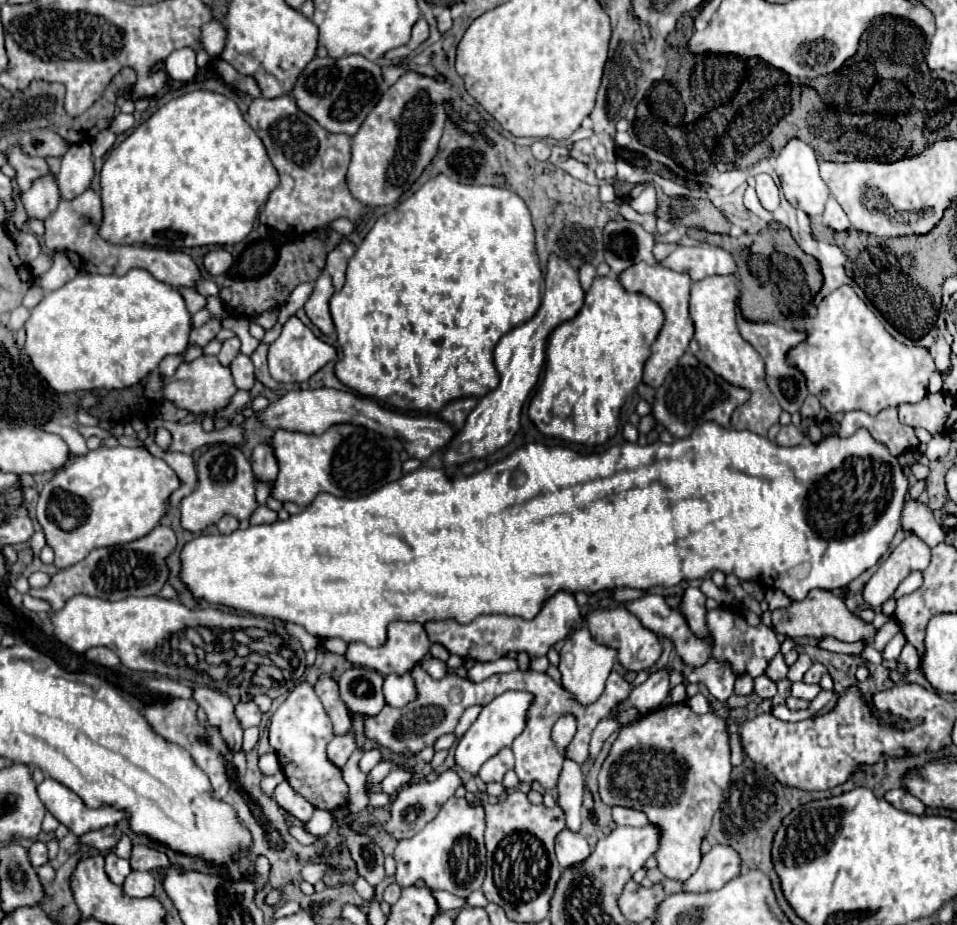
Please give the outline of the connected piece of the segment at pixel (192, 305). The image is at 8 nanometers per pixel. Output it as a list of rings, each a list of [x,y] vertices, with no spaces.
[[[178,287],[178,293],[184,297],[184,303],[186,303],[186,309],[194,315],[198,309],[206,307],[206,297],[200,295],[196,289],[180,289]]]

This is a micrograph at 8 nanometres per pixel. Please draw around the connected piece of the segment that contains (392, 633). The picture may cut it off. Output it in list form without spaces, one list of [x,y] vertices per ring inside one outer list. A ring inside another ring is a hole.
[[[392,621],[392,625],[388,625],[388,637],[384,641],[382,647],[366,647],[364,643],[348,643],[346,649],[346,659],[354,665],[362,665],[368,669],[374,669],[382,675],[390,675],[390,673],[406,673],[412,671],[412,667],[422,661],[422,657],[428,653],[430,649],[430,641],[424,633],[424,627],[420,623],[408,623],[408,621]]]

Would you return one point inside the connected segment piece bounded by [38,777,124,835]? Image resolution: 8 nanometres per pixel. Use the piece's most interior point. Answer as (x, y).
(65, 805)

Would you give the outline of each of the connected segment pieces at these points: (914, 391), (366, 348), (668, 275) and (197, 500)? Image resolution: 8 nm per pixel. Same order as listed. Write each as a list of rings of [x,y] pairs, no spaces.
[[[844,285],[828,293],[818,305],[814,315],[802,317],[802,327],[806,339],[788,351],[788,363],[796,365],[804,373],[808,391],[818,397],[820,405],[828,413],[848,413],[866,411],[870,415],[880,413],[886,407],[898,407],[902,403],[918,403],[928,391],[930,373],[936,365],[924,347],[906,347],[898,343],[878,321],[874,311],[854,293],[852,287]]]
[[[438,175],[426,181],[412,197],[402,201],[396,209],[382,215],[374,223],[370,233],[364,237],[354,257],[350,259],[348,271],[346,271],[346,283],[330,299],[330,315],[336,325],[338,345],[342,347],[342,359],[336,361],[334,373],[346,387],[358,391],[364,397],[372,397],[376,401],[388,403],[396,409],[416,409],[424,413],[436,413],[454,399],[484,397],[488,391],[496,389],[496,385],[500,383],[500,375],[494,367],[492,351],[496,343],[510,329],[534,317],[542,299],[540,285],[542,285],[542,271],[540,271],[540,261],[534,249],[534,227],[532,227],[532,219],[530,219],[530,211],[526,203],[508,189],[498,189],[488,185],[462,185],[462,183],[450,181],[446,175]]]
[[[640,263],[640,265],[632,265],[632,269],[624,269],[624,273],[620,273],[618,281],[626,291],[642,293],[642,295],[650,297],[664,311],[664,317],[666,317],[664,327],[658,333],[656,341],[652,343],[652,355],[644,365],[642,377],[642,381],[646,385],[660,387],[664,377],[668,375],[668,371],[678,363],[678,359],[688,349],[688,343],[694,335],[694,325],[690,321],[690,315],[688,315],[688,297],[690,297],[692,279],[686,273],[676,273],[676,271],[666,269],[662,265],[644,265],[644,263]]]
[[[214,443],[208,445],[208,451],[200,455],[196,461],[198,487],[180,501],[180,525],[186,531],[200,533],[210,525],[216,525],[222,515],[234,515],[236,519],[250,519],[254,509],[258,507],[254,497],[254,475],[250,469],[250,461],[236,445]]]

